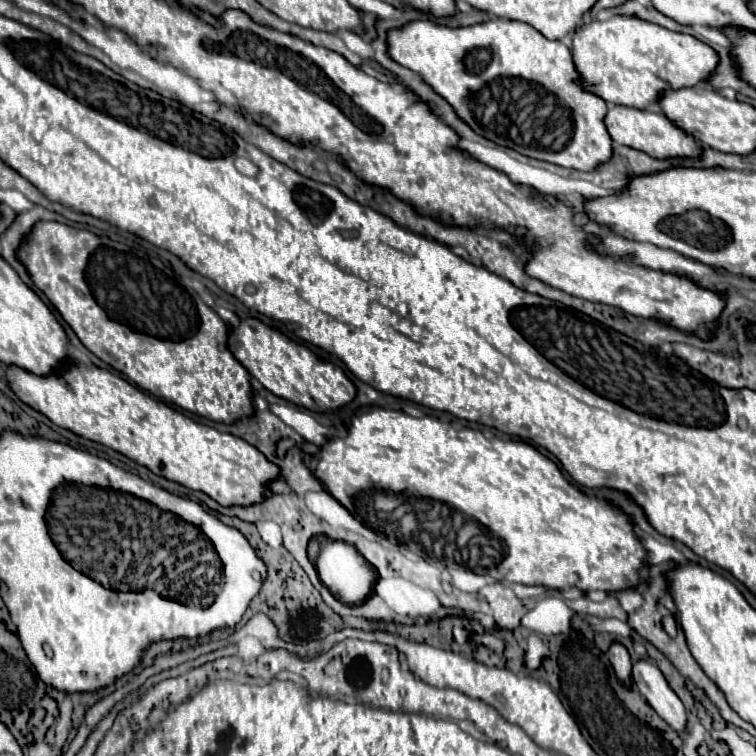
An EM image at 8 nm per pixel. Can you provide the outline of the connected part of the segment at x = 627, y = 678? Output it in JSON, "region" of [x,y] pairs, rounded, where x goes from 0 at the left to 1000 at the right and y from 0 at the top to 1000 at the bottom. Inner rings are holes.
{"region":[[[811,851],[806,856],[806,861],[803,861],[803,869],[806,869],[808,880],[811,880],[811,888],[813,888],[816,898],[827,909],[835,909],[837,906],[837,898],[835,898],[835,882],[837,880],[835,880],[835,869],[832,869],[829,858],[824,853],[819,853],[819,851]]]}

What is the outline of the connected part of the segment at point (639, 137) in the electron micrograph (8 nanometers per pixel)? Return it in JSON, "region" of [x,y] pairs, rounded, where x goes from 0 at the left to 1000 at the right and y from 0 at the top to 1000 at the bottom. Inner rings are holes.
{"region":[[[806,139],[806,149],[800,155],[806,179],[813,189],[837,194],[843,200],[851,200],[866,210],[888,210],[888,208],[925,208],[930,202],[930,194],[909,179],[901,168],[896,168],[888,157],[882,157],[874,147],[848,147],[827,139]]]}

